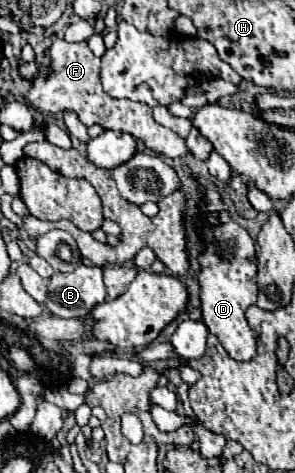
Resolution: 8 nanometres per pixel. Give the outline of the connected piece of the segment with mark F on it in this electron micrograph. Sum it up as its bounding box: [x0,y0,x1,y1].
[28,40,188,158]

